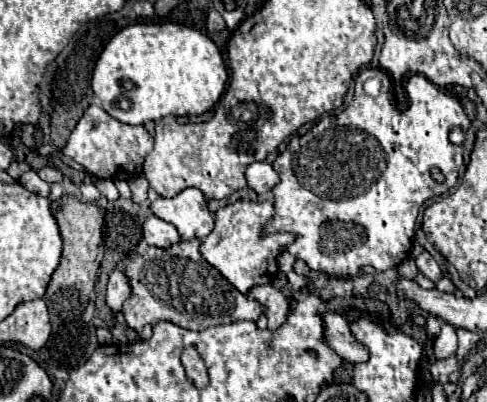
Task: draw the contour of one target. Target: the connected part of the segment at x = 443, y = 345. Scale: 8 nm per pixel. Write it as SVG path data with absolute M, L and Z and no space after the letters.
M443 323L441 333L435 339L433 349L435 349L435 357L437 359L447 359L447 357L451 357L457 351L457 333L455 333L453 325Z

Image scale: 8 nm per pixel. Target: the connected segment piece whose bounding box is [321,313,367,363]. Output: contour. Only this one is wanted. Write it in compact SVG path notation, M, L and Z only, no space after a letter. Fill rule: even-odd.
M323 313L321 317L325 327L325 341L341 359L349 363L367 361L367 349L353 339L345 317L337 313Z

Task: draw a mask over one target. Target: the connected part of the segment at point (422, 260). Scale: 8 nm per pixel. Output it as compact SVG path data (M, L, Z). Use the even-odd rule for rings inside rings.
M427 251L417 257L417 267L419 267L419 271L421 271L425 277L429 277L433 283L437 283L437 281L443 277L441 267L437 265L437 261L435 261Z

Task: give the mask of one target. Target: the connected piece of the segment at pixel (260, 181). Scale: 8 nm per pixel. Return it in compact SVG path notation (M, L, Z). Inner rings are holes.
M251 163L245 171L245 177L249 187L257 193L267 193L279 183L279 175L269 163Z

